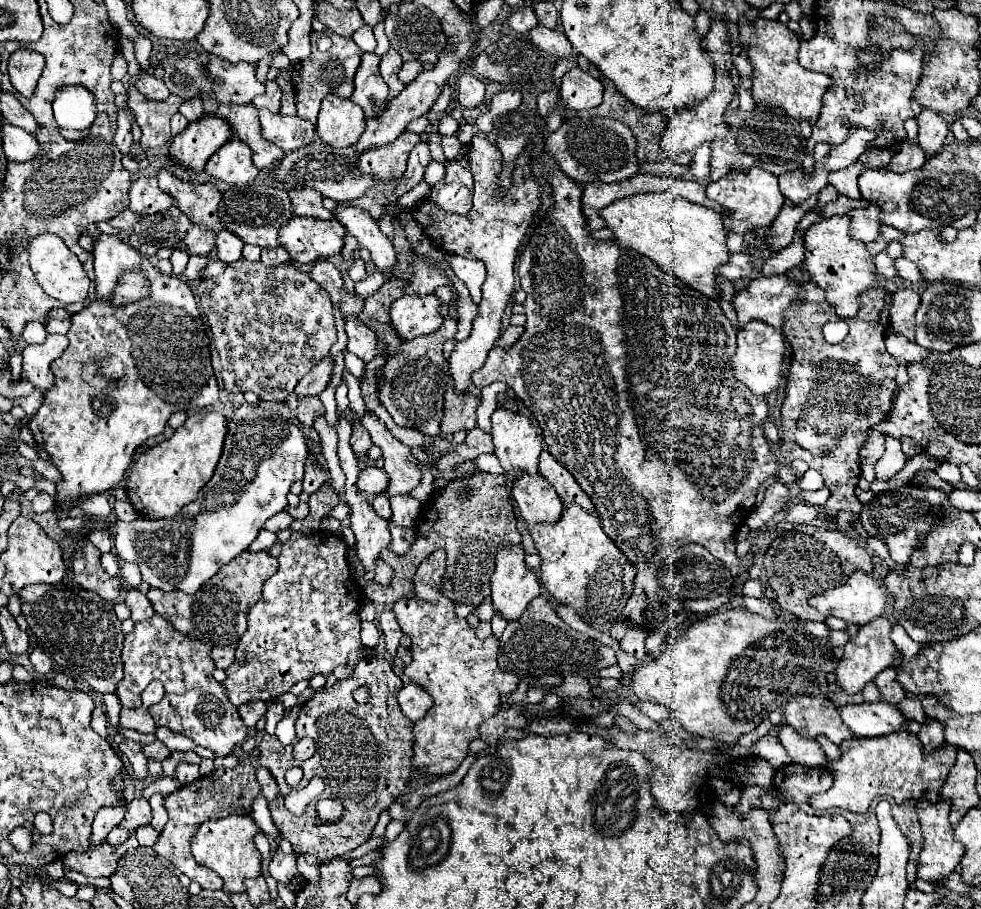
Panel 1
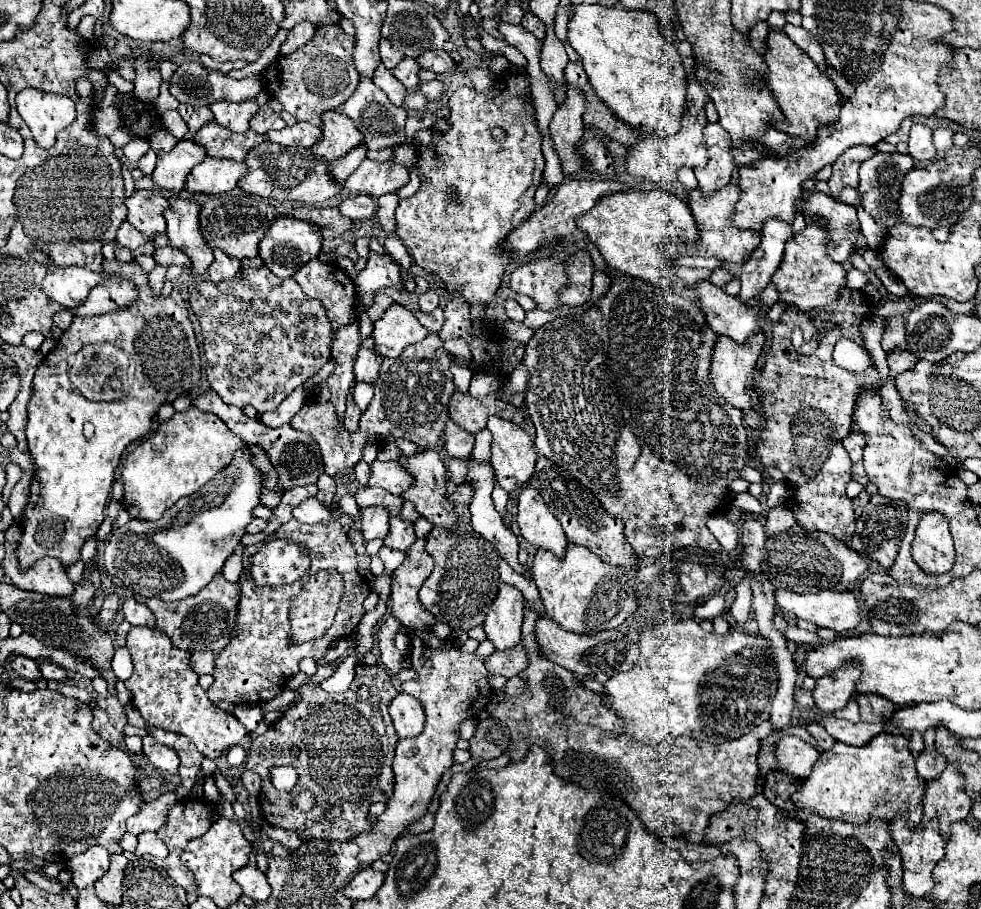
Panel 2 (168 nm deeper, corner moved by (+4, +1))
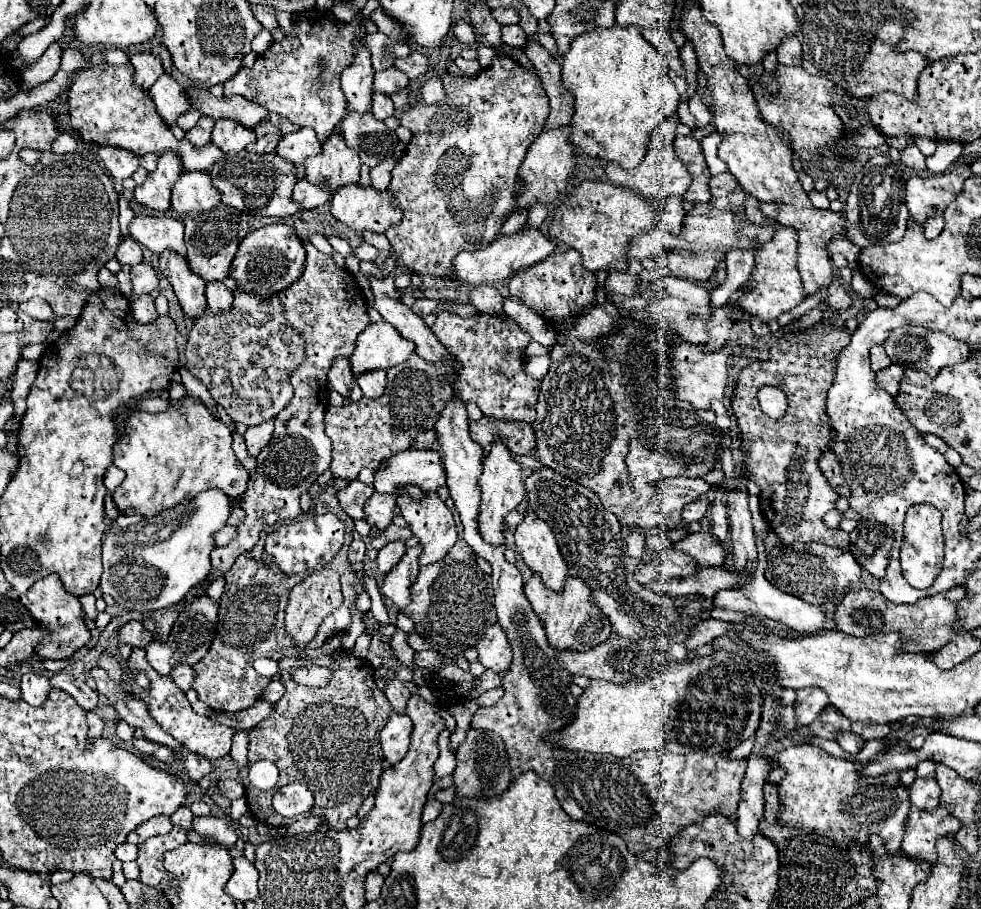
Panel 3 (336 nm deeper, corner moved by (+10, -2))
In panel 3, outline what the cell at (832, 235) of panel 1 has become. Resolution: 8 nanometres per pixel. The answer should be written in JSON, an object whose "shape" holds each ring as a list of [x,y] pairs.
{"shape":[[[781,226],[777,234],[755,252],[755,268],[753,276],[749,276],[753,290],[739,298],[739,304],[745,312],[759,316],[763,322],[769,322],[771,318],[777,318],[783,312],[793,310],[797,304],[805,300],[805,290],[797,270],[797,248],[799,248],[797,244],[799,244],[797,230]]]}

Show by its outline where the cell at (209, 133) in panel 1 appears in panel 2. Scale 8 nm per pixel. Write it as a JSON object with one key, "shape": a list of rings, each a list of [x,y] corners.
{"shape":[[[179,141],[169,153],[157,153],[157,167],[153,171],[157,189],[179,193],[185,187],[185,177],[205,155],[205,149],[195,145],[195,141]]]}

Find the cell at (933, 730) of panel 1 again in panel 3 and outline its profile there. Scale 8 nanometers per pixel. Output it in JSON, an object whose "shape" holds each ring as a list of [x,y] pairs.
{"shape":[[[915,778],[915,782],[909,788],[911,804],[923,810],[933,810],[939,804],[939,784],[933,778]]]}

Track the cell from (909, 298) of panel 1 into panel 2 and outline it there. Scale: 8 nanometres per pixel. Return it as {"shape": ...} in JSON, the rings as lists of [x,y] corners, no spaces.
{"shape":[[[901,315],[889,317],[887,329],[885,329],[883,339],[881,339],[881,347],[883,347],[885,353],[903,351],[907,347],[907,341],[905,341],[905,319]]]}

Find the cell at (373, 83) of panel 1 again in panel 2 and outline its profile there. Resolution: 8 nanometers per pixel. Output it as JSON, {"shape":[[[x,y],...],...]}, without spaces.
{"shape":[[[361,77],[359,87],[355,89],[355,93],[347,99],[347,103],[339,109],[343,115],[347,115],[355,127],[363,133],[365,137],[365,145],[367,149],[389,149],[395,145],[405,143],[405,119],[407,119],[407,111],[403,107],[395,107],[387,95],[367,77]]]}

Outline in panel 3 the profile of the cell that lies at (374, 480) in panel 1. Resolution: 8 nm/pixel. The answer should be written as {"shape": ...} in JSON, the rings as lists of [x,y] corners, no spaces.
{"shape":[[[409,448],[405,452],[399,452],[391,460],[385,460],[379,470],[375,470],[375,480],[373,488],[379,494],[391,494],[391,492],[405,492],[407,486],[417,486],[423,492],[437,490],[439,486],[445,484],[445,470],[441,468],[441,456],[437,450],[415,450]]]}

